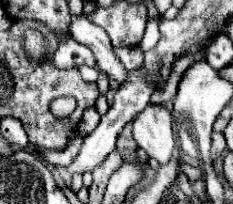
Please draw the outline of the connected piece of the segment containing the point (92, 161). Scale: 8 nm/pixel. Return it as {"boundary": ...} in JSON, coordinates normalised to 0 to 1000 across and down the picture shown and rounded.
{"boundary":[[[588,333],[571,353],[545,363],[545,402],[519,412],[519,431],[502,441],[494,461],[494,490],[468,529],[468,549],[433,578],[425,618],[399,637],[399,657],[382,657],[365,686],[356,686],[356,716],[330,755],[330,775],[288,814],[288,843],[296,863],[322,863],[322,853],[365,853],[365,843],[399,843],[433,784],[451,784],[451,765],[468,765],[485,735],[494,735],[494,686],[511,667],[511,647],[528,637],[528,618],[571,578],[588,569],[631,510],[639,510],[639,480],[657,461],[657,422],[639,412],[639,382],[648,392],[691,392],[691,373],[674,373],[674,353],[622,353],[622,333]]]}

